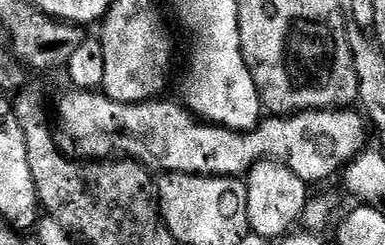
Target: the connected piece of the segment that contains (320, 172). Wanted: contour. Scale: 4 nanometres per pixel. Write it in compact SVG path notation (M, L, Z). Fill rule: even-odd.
M70 90L59 100L57 112L57 139L59 147L80 160L100 162L115 158L122 153L128 160L135 160L151 169L152 173L184 172L194 176L242 177L250 172L258 160L282 160L309 186L315 186L343 169L368 147L369 124L358 111L328 110L325 112L296 112L294 116L268 115L260 119L250 132L235 132L232 128L220 128L199 119L194 112L187 111L182 103L170 104L167 98L156 98L141 104L122 104L111 100L95 90Z

